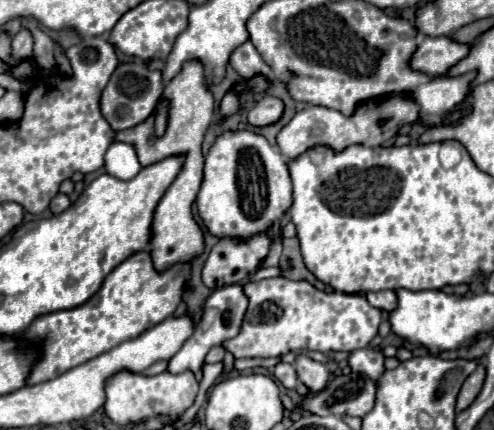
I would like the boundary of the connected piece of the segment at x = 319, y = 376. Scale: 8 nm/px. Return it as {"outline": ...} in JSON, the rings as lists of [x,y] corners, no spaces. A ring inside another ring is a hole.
{"outline":[[[300,356],[296,360],[296,372],[298,372],[298,378],[310,388],[310,392],[320,392],[320,388],[326,388],[328,384],[328,370],[324,364],[320,362],[314,362],[306,356]]]}

